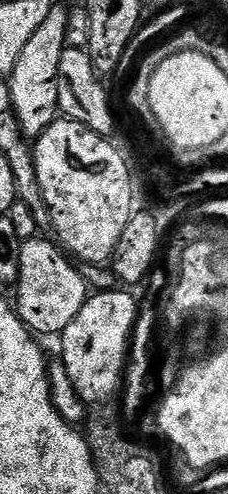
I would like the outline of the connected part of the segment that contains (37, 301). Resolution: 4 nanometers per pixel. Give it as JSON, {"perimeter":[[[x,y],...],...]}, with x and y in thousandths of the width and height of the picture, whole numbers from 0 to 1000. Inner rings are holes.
{"perimeter":[[[184,476],[140,480],[101,486],[88,500],[70,632],[136,674],[268,678],[298,654],[316,654],[316,646],[351,638],[351,621],[368,621],[386,599],[386,579],[355,543],[232,486],[219,490],[197,484]]]}

